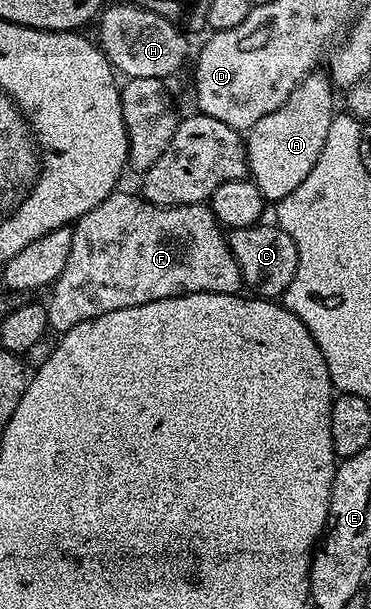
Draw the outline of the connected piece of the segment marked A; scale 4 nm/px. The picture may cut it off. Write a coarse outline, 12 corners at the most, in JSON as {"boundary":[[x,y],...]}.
{"boundary":[[314,69],[245,139],[248,178],[287,197],[319,161],[335,88]]}

